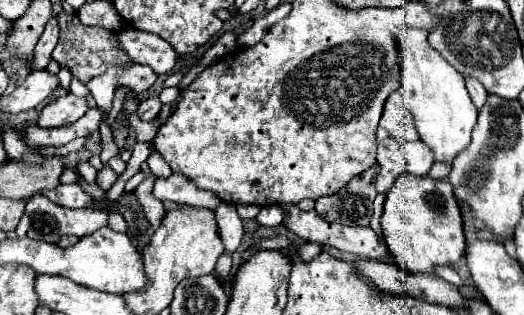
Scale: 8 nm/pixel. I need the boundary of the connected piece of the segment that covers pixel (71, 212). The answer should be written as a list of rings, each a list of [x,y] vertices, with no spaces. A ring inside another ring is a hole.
[[[38,193],[38,195],[34,195],[26,201],[24,215],[20,217],[20,223],[16,227],[16,235],[18,237],[28,235],[32,239],[42,239],[42,241],[54,243],[56,237],[62,237],[62,235],[78,235],[78,237],[90,235],[96,229],[104,227],[106,223],[108,223],[108,211],[106,209],[102,209],[102,211],[92,211],[90,207],[86,207],[86,209],[68,209],[68,207],[52,203],[42,193]]]

